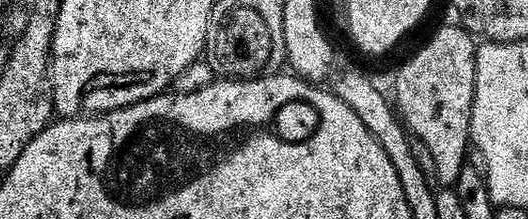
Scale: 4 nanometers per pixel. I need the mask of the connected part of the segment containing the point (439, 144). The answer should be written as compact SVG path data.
M456 26L457 28L441 28L405 65L401 68L401 73L397 76L397 100L395 96L395 104L399 109L399 115L408 131L419 141L423 147L429 151L429 156L433 159L433 168L437 171L436 183L441 186L456 185L459 174L463 174L463 170L467 167L467 160L465 155L471 152L471 137L469 131L471 130L471 118L473 117L473 103L475 102L475 70L477 69L477 49L479 47L478 41L475 39L473 33L466 32L464 27Z

